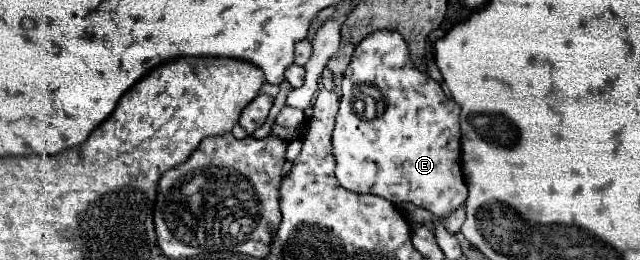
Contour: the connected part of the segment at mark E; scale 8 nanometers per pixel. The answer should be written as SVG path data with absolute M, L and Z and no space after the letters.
M378 30L366 36L354 50L352 62L342 84L340 110L332 132L336 178L358 194L376 194L394 204L412 202L426 208L438 218L448 218L468 196L464 174L460 168L460 108L444 94L440 84L428 74L416 70L410 60L408 46L402 34Z

